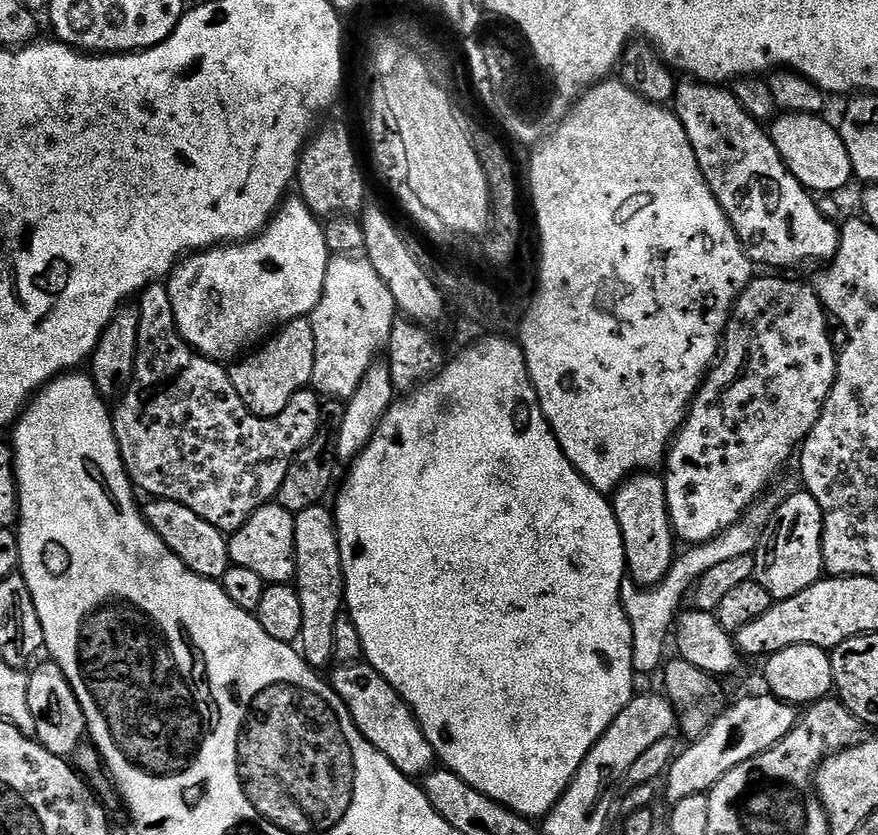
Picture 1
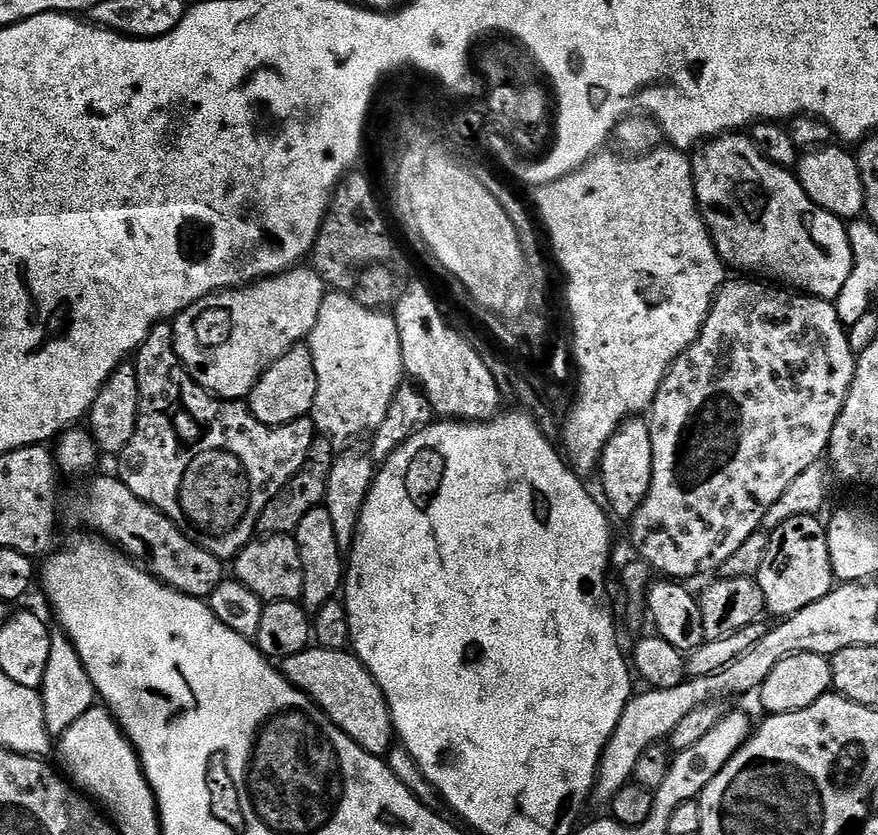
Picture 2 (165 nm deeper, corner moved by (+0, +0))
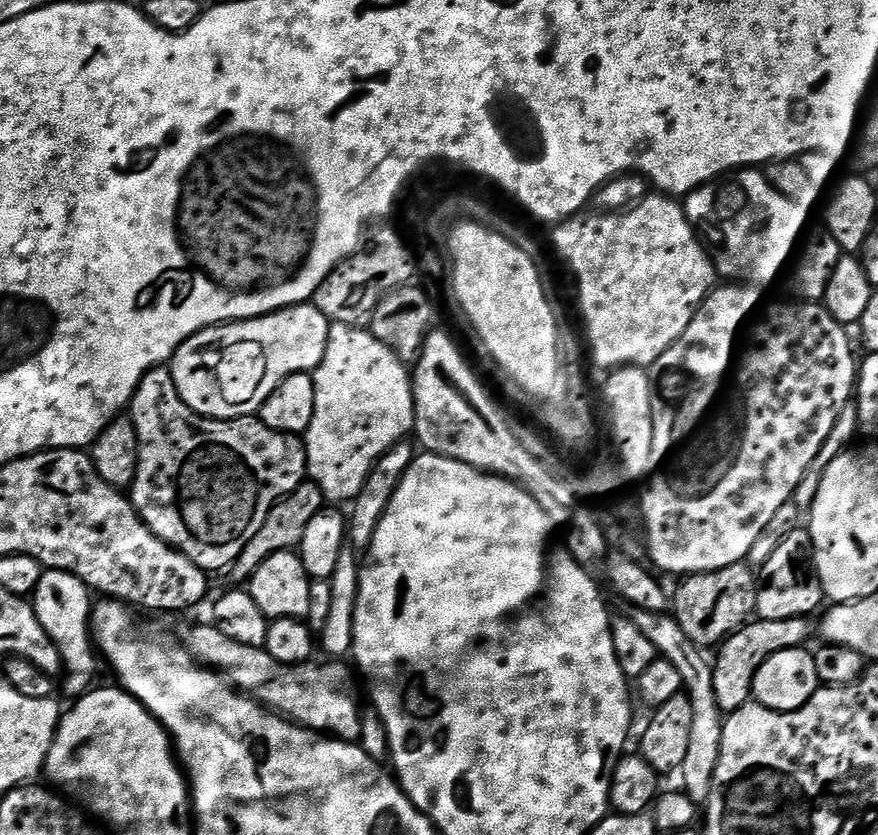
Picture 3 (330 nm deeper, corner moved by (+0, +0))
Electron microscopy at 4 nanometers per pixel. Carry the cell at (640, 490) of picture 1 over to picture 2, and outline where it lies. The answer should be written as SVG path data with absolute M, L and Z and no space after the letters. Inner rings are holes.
M644 418L625 420L604 447L604 453L600 455L598 465L598 477L600 476L600 484L604 487L603 499L613 517L621 516L624 522L631 521L632 515L640 509L650 490L653 466L654 450L649 421Z

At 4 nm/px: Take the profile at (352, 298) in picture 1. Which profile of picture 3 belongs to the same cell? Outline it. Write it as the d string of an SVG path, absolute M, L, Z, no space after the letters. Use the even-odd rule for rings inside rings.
M332 324L326 354L311 373L314 418L302 439L308 459L307 479L322 490L325 501L355 500L368 475L395 444L407 441L416 426L412 377L400 360L368 328Z

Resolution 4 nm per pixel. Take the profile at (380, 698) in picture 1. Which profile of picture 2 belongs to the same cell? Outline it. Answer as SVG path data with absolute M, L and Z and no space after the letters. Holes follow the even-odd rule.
M309 646L293 656L285 656L282 660L284 677L290 683L310 696L315 704L338 725L343 732L358 746L362 746L372 756L387 757L394 744L394 729L392 715L388 709L388 703L384 692L378 686L378 682L368 672L367 666L358 659L351 651L326 650L319 646Z

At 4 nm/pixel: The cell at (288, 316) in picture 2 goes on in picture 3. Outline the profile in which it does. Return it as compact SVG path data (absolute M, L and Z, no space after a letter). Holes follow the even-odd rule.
M315 303L296 304L253 320L234 320L230 324L216 324L194 334L178 350L170 361L170 371L178 394L190 410L211 420L237 420L243 416L256 416L261 406L278 390L286 378L299 372L313 373L326 354L330 322L318 310Z

